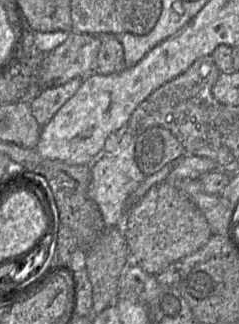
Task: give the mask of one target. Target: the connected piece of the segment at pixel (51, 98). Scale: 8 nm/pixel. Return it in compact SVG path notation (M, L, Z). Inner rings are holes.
M72 78L62 85L44 89L30 101L31 113L41 127L77 92L82 80Z

